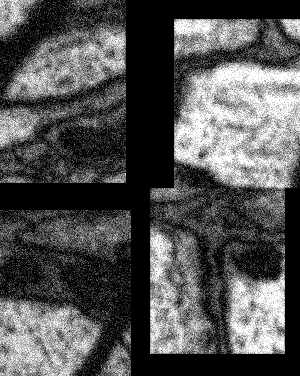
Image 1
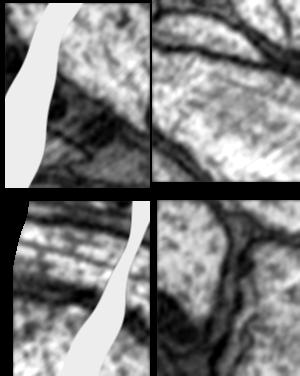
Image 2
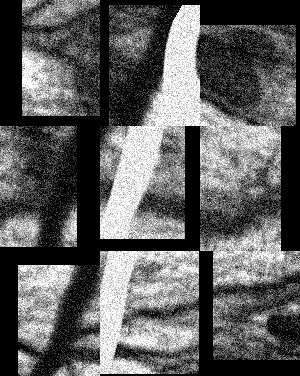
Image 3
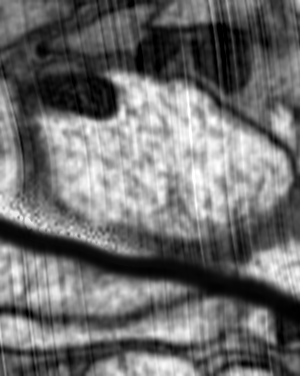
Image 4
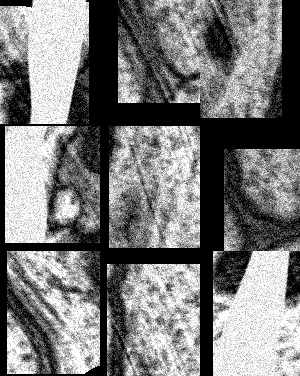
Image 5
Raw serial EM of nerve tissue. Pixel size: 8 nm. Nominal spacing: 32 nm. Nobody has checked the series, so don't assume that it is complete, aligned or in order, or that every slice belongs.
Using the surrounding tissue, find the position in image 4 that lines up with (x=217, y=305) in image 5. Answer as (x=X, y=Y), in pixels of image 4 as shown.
(x=128, y=115)

